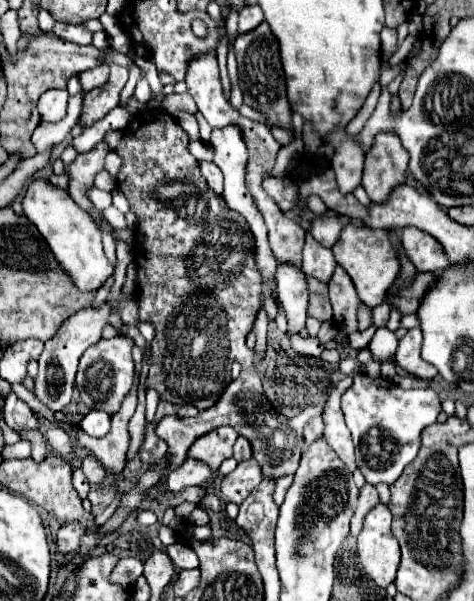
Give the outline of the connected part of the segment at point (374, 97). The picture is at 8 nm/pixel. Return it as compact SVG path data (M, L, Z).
M376 82L376 84L374 84L374 88L372 88L371 92L367 96L362 108L347 125L346 134L350 134L350 136L355 136L360 133L366 121L374 112L374 109L378 102L378 98L381 93L381 88L382 86L380 82Z

